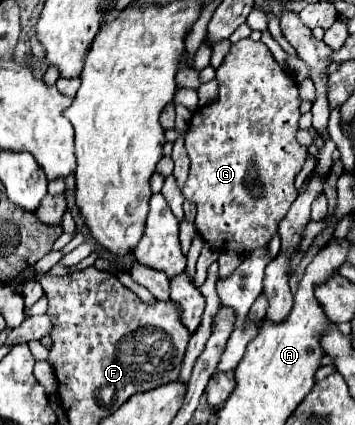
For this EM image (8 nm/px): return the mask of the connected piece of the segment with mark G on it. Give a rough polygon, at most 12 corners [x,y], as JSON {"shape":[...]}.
{"shape":[[240,39],[182,195],[220,251],[276,235],[306,161],[294,77]]}

